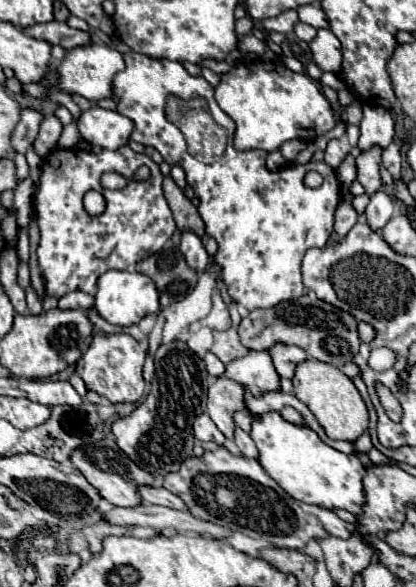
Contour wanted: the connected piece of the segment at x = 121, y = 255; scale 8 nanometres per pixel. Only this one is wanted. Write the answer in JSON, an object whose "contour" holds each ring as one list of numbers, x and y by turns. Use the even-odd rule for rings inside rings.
{"contour":[[123,145,115,151,103,149,97,155,81,149,51,151,41,165,41,177,33,203,41,229,37,257,47,293,63,297,69,291,81,289,93,295,97,277,101,273,135,265,141,261,141,251,149,255,163,249,165,241,173,237,177,225,165,201,161,181,163,175,159,171,159,165,145,153,131,151,129,145],[139,165,147,165,151,169,151,177,147,181,135,179],[105,171,117,171,125,175,129,179,129,185,119,191,103,189,99,177],[91,189,99,191,105,197,105,211,95,217,89,215,83,207,83,197]]}

